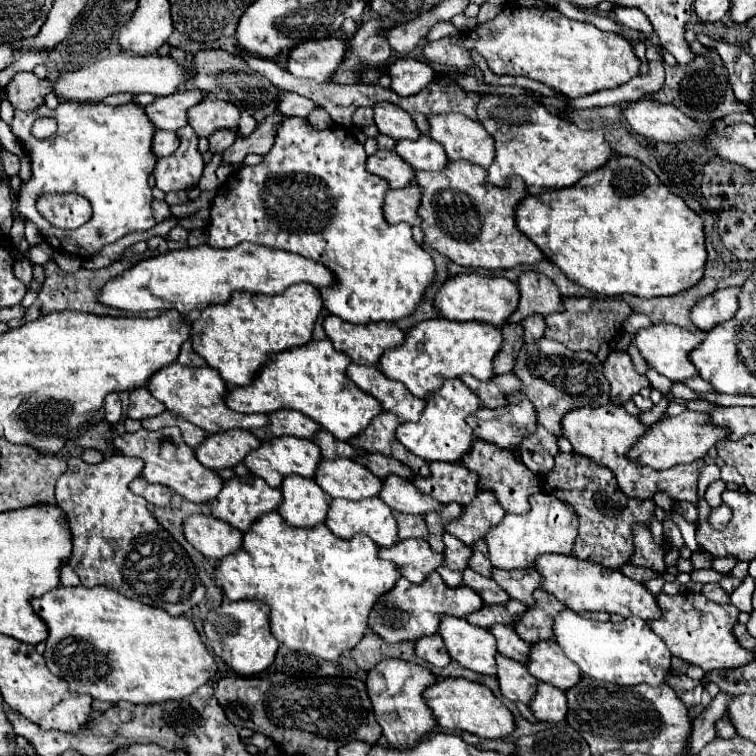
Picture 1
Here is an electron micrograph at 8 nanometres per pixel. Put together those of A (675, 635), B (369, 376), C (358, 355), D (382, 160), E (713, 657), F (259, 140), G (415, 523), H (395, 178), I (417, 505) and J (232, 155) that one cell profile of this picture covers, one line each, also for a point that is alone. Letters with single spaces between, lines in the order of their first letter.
A E
B
C
D H
F J
G
I

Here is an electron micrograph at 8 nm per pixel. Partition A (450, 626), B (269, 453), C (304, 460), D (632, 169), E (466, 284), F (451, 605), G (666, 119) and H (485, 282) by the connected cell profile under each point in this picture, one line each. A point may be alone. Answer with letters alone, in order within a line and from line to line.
A
B C
D
E H
F
G

